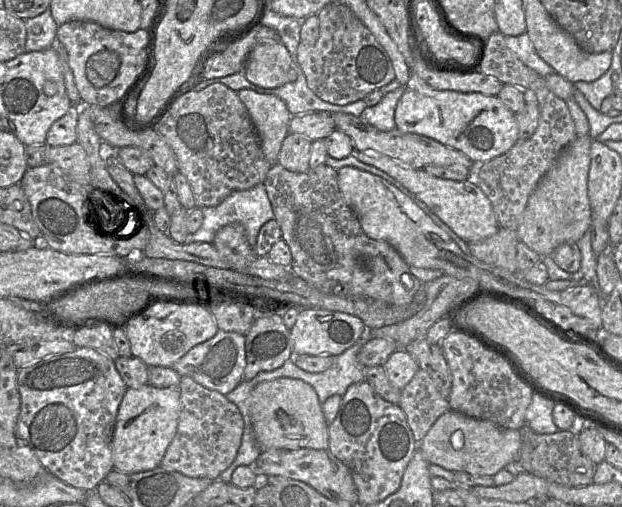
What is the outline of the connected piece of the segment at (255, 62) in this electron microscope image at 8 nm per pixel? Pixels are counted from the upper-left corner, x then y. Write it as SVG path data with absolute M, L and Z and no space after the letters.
M282 42L259 43L249 52L242 72L256 86L276 88L288 83L291 63L291 56Z

